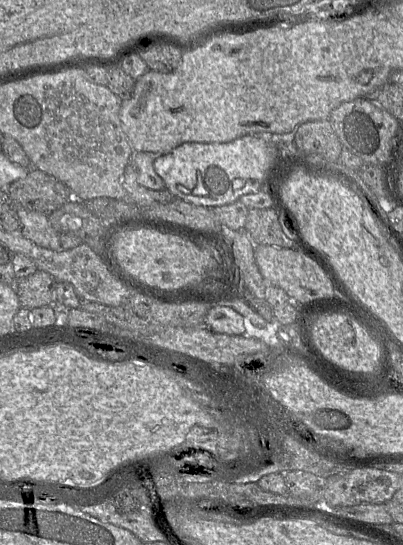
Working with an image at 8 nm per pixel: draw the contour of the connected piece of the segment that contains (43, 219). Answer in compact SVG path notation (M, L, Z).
M16 206L16 212L24 237L37 245L55 251L63 250L60 244L60 233L52 227L48 215Z

